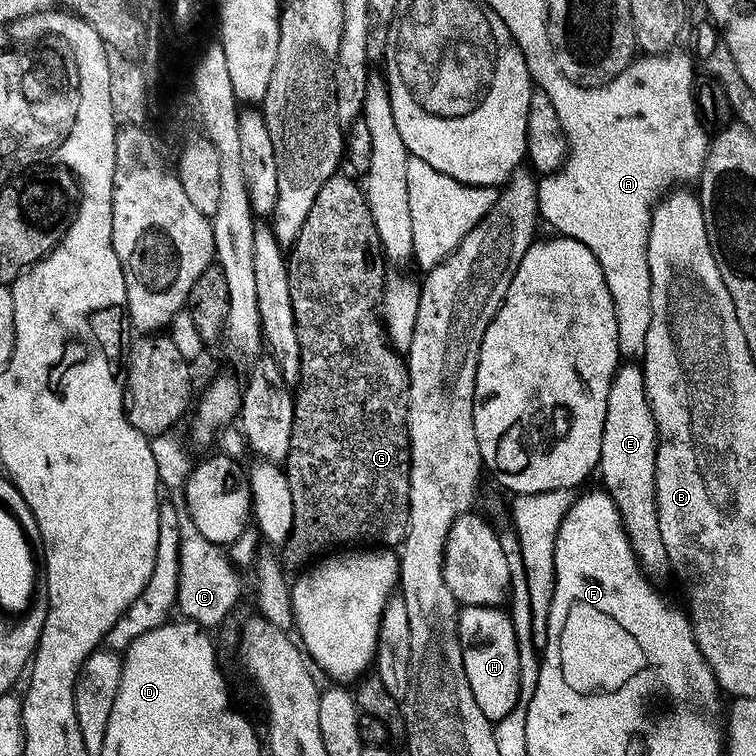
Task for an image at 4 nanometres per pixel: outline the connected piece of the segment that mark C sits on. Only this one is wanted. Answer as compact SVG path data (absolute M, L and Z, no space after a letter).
M172 432L164 433L149 441L160 485L167 492L168 499L178 514L179 580L175 605L183 619L206 630L212 630L212 627L220 625L225 620L240 596L240 578L237 574L239 571L219 545L203 537L188 513L184 488L192 469L192 461L190 462L183 444L175 436Z

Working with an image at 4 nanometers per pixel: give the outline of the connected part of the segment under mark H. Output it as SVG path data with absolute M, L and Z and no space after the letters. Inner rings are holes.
M464 606L458 612L458 634L462 646L462 662L466 666L466 678L470 682L470 690L474 690L474 702L478 702L478 710L486 714L486 718L493 722L505 720L521 703L519 698L519 647L512 619L499 607L474 608Z

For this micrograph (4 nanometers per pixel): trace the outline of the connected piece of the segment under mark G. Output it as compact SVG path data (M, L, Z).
M338 170L325 182L322 190L318 190L318 198L314 198L314 206L310 206L310 214L306 214L306 222L302 222L302 230L298 234L296 243L291 245L286 256L290 299L293 303L294 322L300 339L301 360L298 387L295 389L292 402L291 452L288 453L286 459L286 473L294 506L293 528L282 545L282 563L284 568L288 570L291 568L303 569L305 566L311 565L317 558L323 557L333 550L343 549L345 546L403 545L404 533L407 532L410 522L408 470L412 459L408 453L408 365L405 357L392 347L382 323L381 313L378 311L384 299L386 287L386 275L384 276L386 257L381 249L378 232L364 197L364 189L357 181L355 184L351 178L353 179L347 171Z

